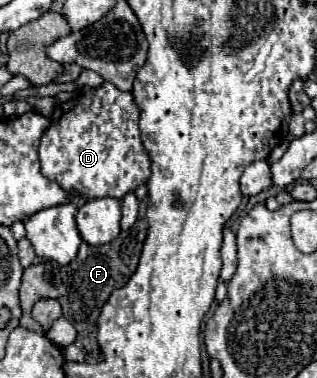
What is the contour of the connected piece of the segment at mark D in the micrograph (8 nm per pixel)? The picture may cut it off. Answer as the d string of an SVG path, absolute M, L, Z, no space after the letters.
M110 82L58 104L52 112L50 128L40 140L42 174L58 182L70 196L78 194L84 200L110 196L120 200L150 176L150 158L140 140L138 114L132 94L120 92Z

